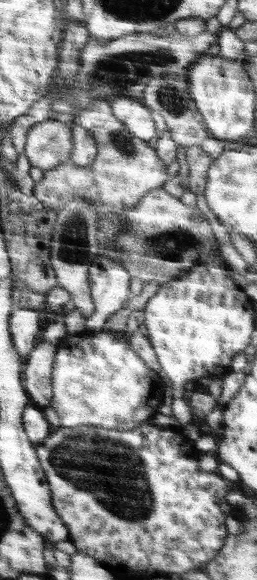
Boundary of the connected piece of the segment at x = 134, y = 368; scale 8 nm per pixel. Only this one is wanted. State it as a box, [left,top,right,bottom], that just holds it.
[50,330,164,430]

